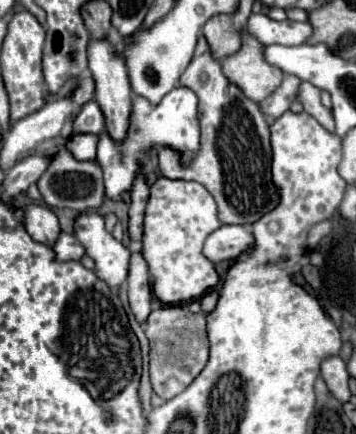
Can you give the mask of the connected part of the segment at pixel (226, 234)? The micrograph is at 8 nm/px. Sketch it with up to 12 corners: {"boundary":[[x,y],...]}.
{"boundary":[[221,225],[207,237],[211,263],[231,261],[251,245],[245,225]]}

